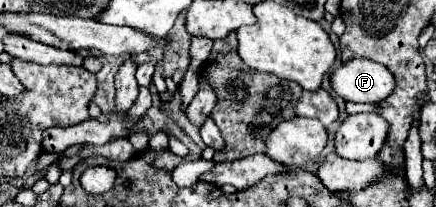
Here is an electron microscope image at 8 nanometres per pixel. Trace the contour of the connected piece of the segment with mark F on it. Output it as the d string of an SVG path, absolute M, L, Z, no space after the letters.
M351 59L331 73L333 91L345 101L379 103L395 89L395 77L385 65L371 59Z

